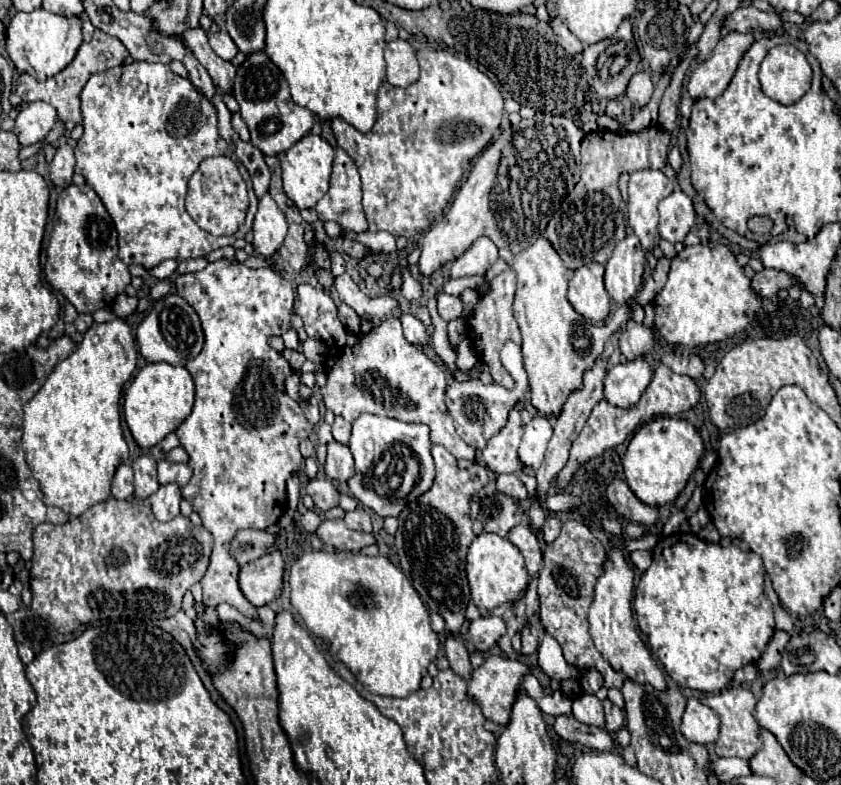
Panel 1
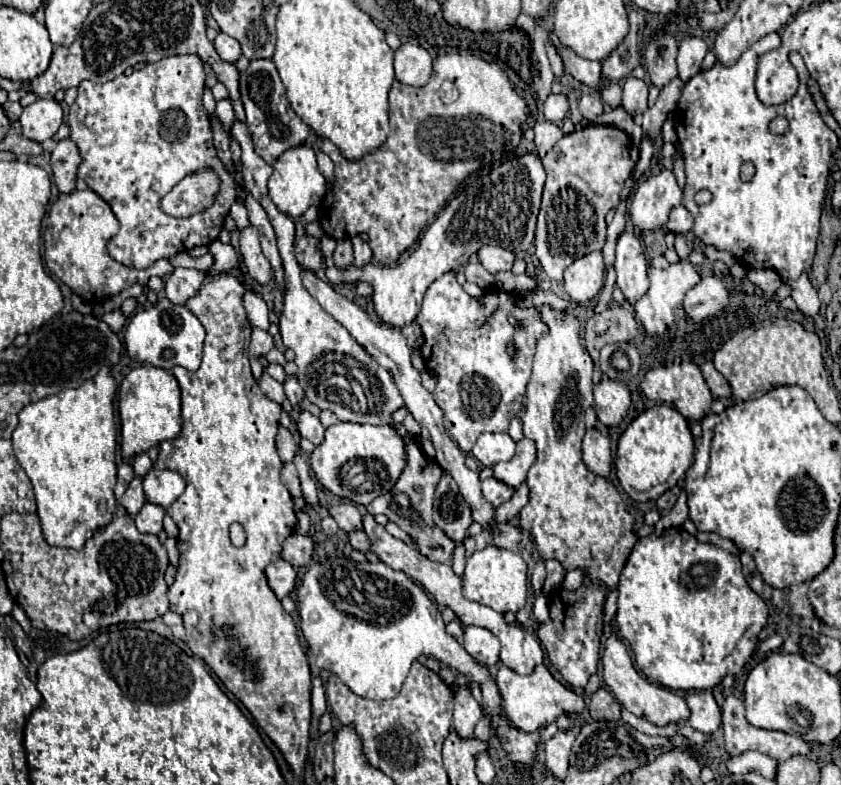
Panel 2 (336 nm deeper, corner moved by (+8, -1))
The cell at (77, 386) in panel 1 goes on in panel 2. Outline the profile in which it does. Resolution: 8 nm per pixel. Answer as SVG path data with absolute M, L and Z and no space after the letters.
M102 368L96 378L80 388L68 388L54 396L28 404L20 414L20 422L12 434L14 456L26 470L36 498L36 514L42 524L44 540L50 546L80 550L102 526L106 526L116 512L114 484L116 484L116 426L114 426L114 394L116 382L110 368Z

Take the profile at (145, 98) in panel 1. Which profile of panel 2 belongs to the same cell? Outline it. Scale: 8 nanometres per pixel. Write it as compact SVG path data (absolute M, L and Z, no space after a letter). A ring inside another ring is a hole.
M196 54L168 56L154 64L146 64L142 70L136 70L130 76L122 74L106 84L82 80L78 86L78 98L68 112L70 138L78 144L82 154L78 176L88 184L90 190L94 190L112 206L112 212L120 220L118 234L108 242L108 254L128 268L142 270L160 258L170 258L194 246L208 246L218 238L224 226L224 216L230 212L230 206L236 200L234 178L224 170L212 144L210 118L202 106L202 92L204 68ZM202 168L214 170L220 178L220 190L214 204L198 214L192 214L190 218L172 218L164 214L160 210L162 196L166 196L184 176L196 174Z

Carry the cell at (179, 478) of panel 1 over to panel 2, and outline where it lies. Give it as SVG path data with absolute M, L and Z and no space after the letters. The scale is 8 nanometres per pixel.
M152 468L144 476L142 486L144 486L144 494L146 494L148 502L160 504L162 508L168 508L184 492L186 480L178 472Z

